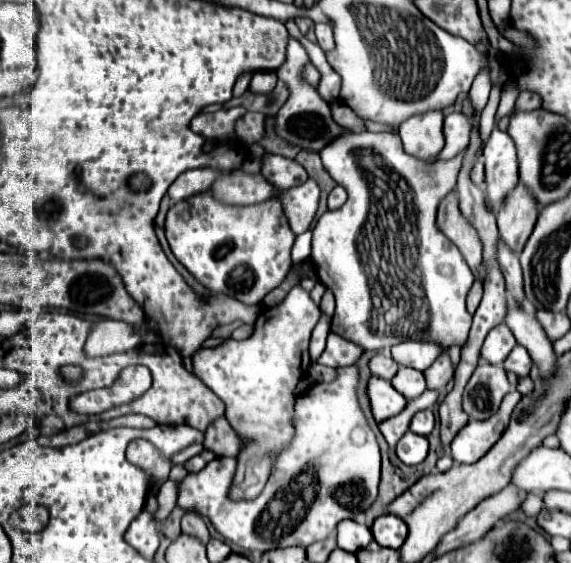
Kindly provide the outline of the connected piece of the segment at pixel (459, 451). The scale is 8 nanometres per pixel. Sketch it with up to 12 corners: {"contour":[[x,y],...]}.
{"contour":[[519,392],[487,420],[469,420],[451,442],[453,460],[483,458],[509,426]]}

